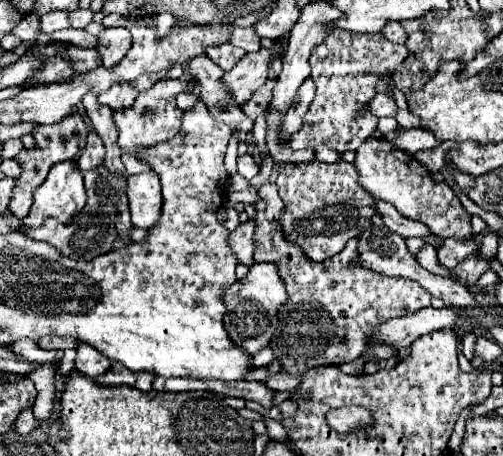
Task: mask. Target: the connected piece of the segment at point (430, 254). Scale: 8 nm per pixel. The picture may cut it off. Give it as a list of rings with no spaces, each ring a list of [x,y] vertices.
[[[431,244],[423,246],[423,250],[417,254],[417,260],[419,260],[419,264],[421,264],[423,268],[427,268],[429,272],[439,274],[439,276],[449,278],[449,280],[455,280],[455,276],[451,274],[451,270],[439,266],[439,258],[437,258],[437,250],[435,250],[435,246],[431,246]]]

